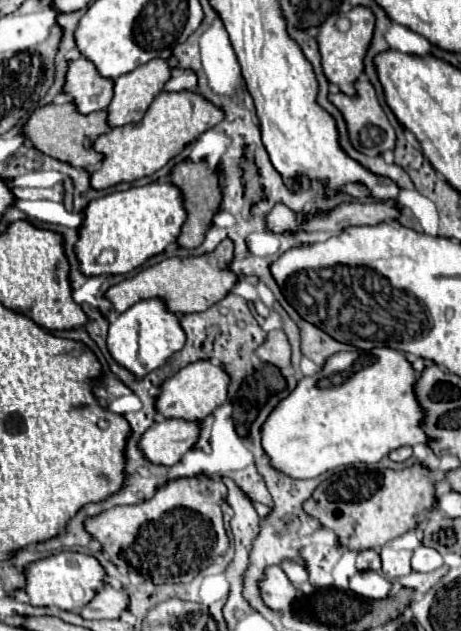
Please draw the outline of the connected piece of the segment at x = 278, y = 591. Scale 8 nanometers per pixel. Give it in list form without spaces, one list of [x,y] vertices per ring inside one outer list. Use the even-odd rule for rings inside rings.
[[[267,566],[259,582],[259,592],[265,606],[283,612],[291,612],[291,604],[299,598],[297,588],[289,582],[289,578],[279,566]]]

